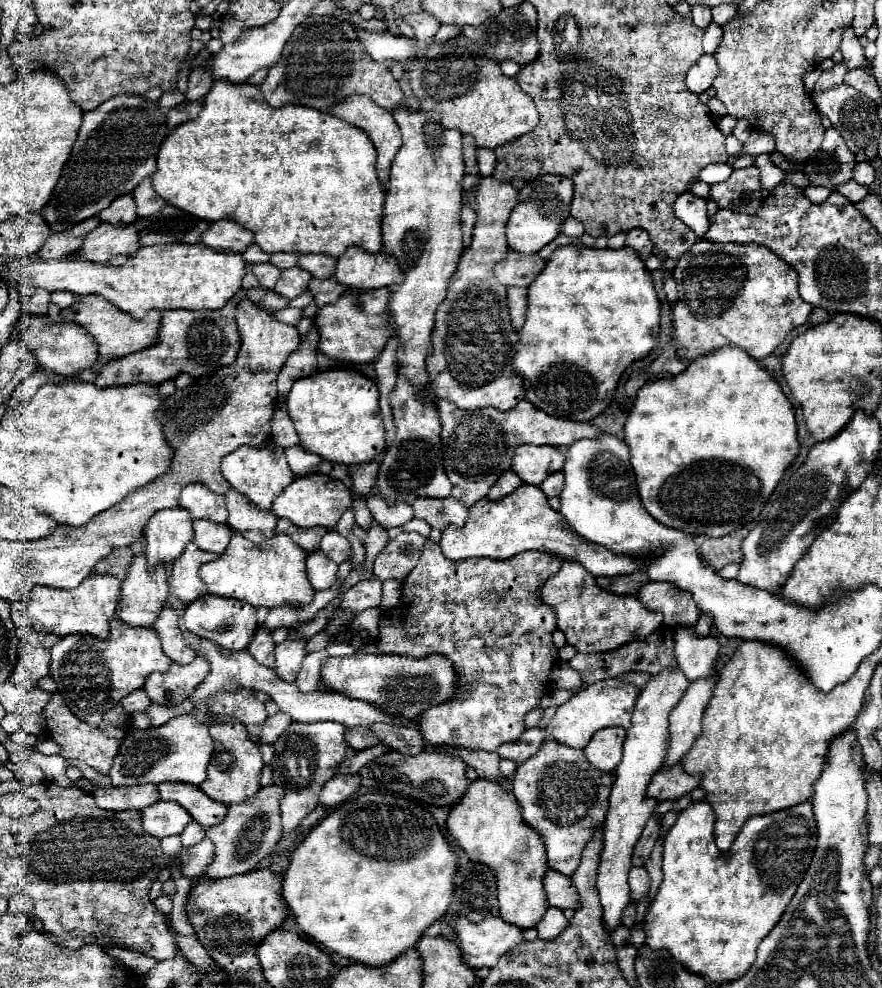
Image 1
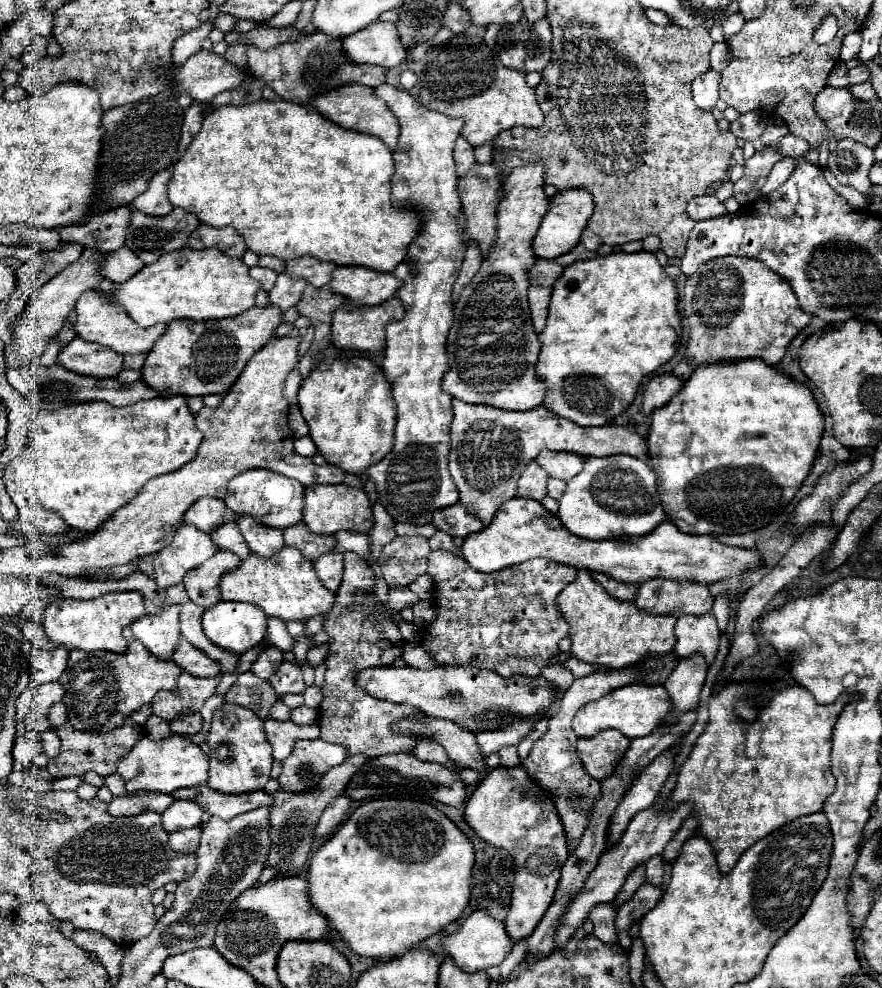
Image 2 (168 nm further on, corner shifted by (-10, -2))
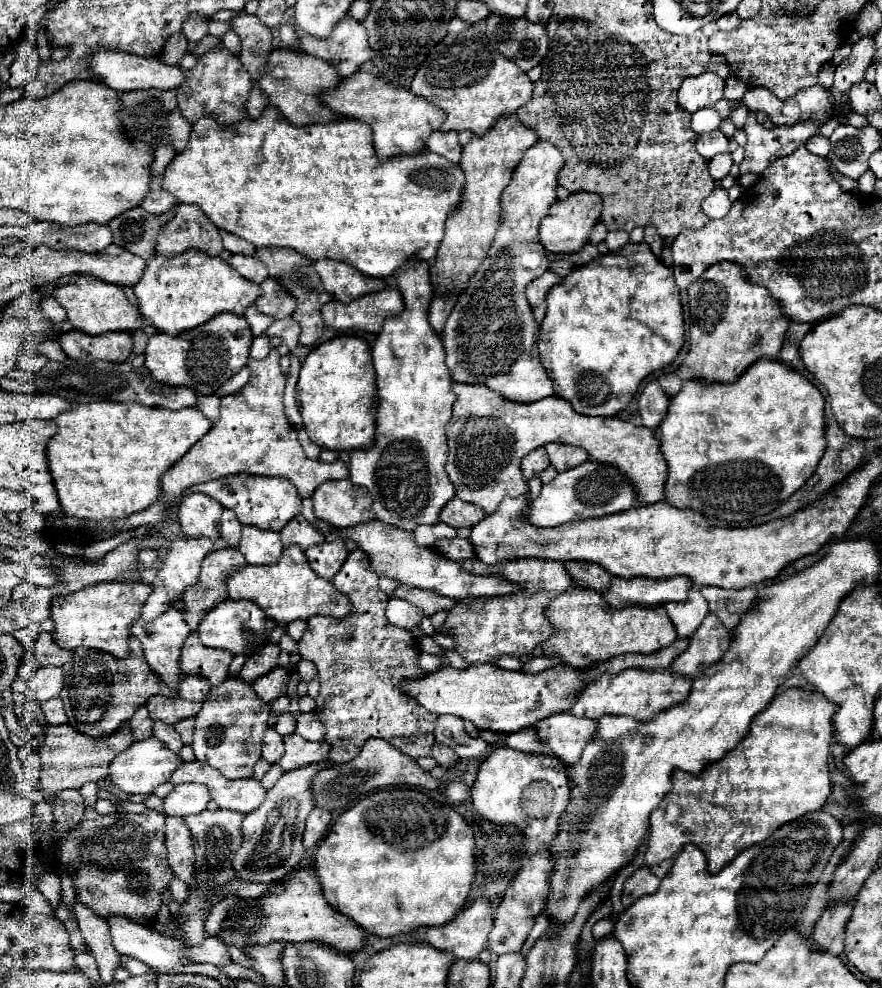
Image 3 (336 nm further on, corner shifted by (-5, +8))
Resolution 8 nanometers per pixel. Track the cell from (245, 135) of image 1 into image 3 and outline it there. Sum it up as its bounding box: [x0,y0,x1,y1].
[163,108,463,280]

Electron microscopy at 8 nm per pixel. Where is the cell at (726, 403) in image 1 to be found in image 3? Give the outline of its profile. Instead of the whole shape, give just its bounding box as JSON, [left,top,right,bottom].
[659,358,827,522]

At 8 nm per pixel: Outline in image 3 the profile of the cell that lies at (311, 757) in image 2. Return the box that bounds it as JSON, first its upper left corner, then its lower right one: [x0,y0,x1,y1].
[277,734,329,772]

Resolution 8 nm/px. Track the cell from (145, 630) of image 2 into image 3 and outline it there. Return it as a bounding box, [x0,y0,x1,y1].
[131,608,191,690]

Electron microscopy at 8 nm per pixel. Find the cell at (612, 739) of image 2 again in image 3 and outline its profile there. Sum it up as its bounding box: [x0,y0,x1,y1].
[535,712,595,764]

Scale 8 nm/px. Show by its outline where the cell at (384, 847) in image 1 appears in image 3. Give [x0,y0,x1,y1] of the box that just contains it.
[315,790,475,938]

